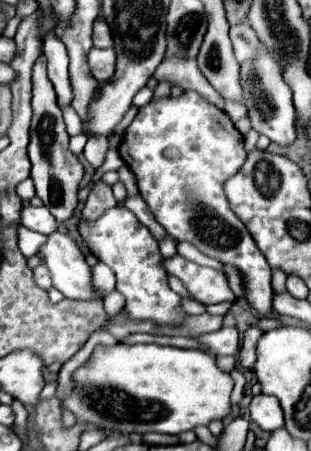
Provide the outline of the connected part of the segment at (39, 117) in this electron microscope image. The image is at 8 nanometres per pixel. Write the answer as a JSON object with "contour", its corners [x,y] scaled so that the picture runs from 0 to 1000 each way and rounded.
{"contour":[[[132,122],[106,144],[106,215],[100,215],[106,268],[93,290],[93,357],[100,357],[100,397],[113,401],[119,437],[164,468],[183,490],[209,490],[248,459],[248,424],[267,397],[267,361],[241,339],[222,335],[222,299],[203,273],[196,242],[183,237],[170,188],[151,171],[145,126]]]}

